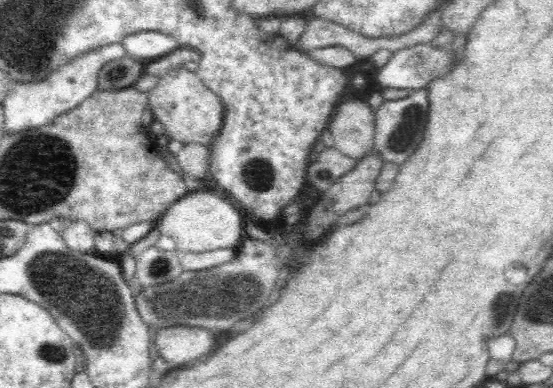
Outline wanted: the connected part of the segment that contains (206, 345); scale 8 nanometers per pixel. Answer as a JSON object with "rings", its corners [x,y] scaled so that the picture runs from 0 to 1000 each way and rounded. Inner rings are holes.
{"rings":[[[338,838],[295,843],[284,848],[280,863],[280,894],[288,918],[316,941],[335,941],[345,925],[371,918],[385,899],[391,881],[392,874],[385,869],[382,853]]]}

